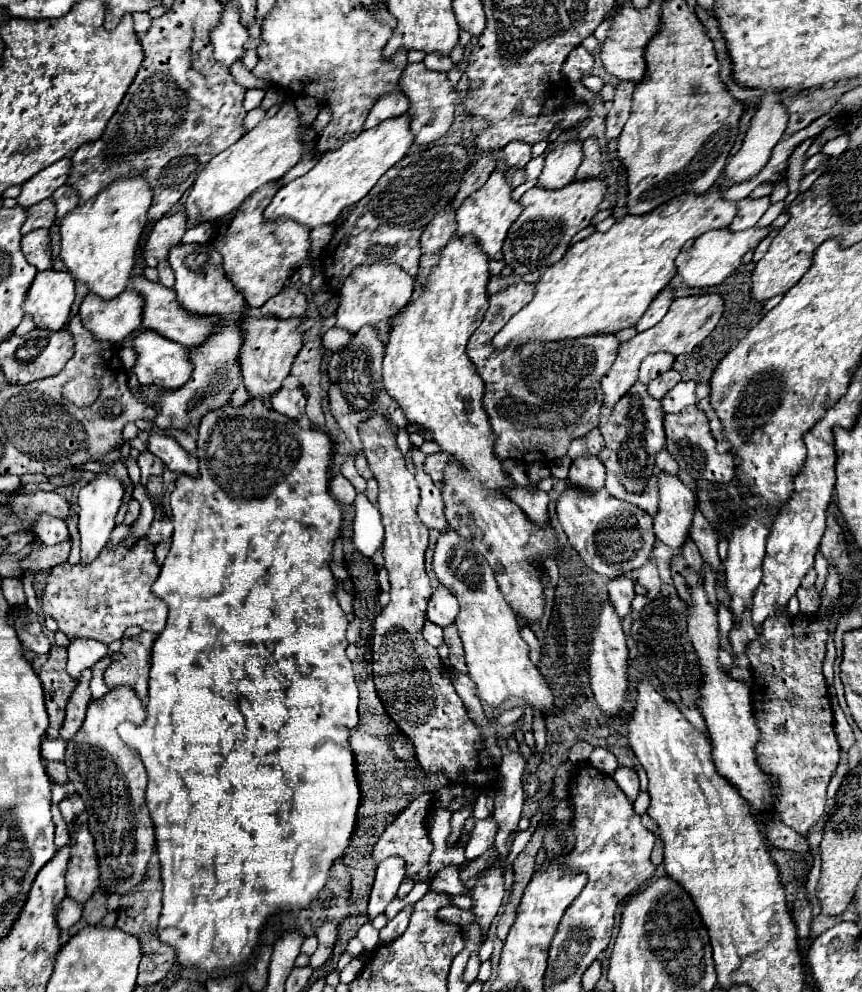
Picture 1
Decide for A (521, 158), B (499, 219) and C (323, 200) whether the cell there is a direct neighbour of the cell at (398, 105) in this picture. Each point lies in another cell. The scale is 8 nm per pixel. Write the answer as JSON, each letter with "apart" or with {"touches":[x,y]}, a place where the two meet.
{"A":"apart","B":"apart","C":{"touches":[385,120]}}

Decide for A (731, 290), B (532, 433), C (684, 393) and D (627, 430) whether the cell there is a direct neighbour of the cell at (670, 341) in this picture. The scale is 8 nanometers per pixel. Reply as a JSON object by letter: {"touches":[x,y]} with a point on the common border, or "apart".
{"A":{"touches":[723,309]},"B":{"touches":[605,374]},"C":"apart","D":{"touches":[621,396]}}

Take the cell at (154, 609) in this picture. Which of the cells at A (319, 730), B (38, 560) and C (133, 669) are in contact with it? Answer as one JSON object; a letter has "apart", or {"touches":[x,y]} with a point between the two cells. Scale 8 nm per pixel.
{"A":{"touches":[161,600]},"B":{"touches":[57,565]},"C":{"touches":[149,630]}}

